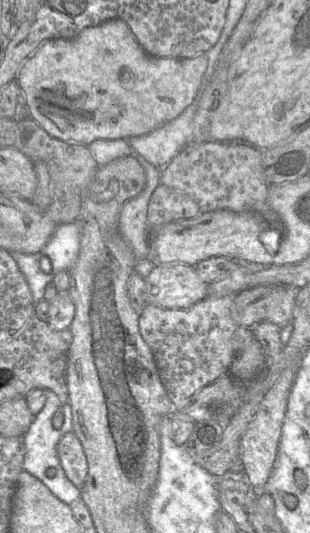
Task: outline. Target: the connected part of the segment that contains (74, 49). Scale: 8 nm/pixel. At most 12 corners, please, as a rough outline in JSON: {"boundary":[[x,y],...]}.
{"boundary":[[125,21],[42,42],[30,118],[88,146],[146,135],[207,65],[151,56]]}

